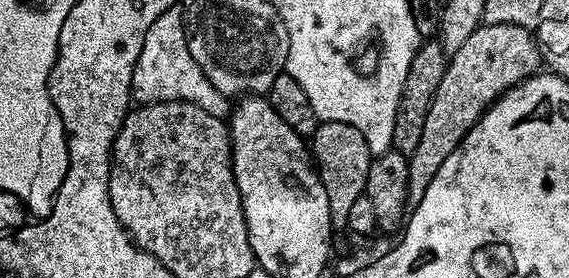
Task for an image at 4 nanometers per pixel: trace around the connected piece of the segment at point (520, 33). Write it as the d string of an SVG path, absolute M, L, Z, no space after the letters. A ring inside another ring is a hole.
M485 24L477 27L472 37L468 37L468 41L464 41L464 45L460 45L460 49L456 49L456 53L449 56L444 77L440 77L440 85L436 85L432 105L428 105L428 117L424 117L424 133L417 142L416 151L408 156L408 193L411 204L420 202L424 193L428 193L428 185L432 185L436 173L440 173L440 165L448 161L448 157L458 148L464 136L475 127L486 108L491 107L509 87L539 74L543 63L543 53L539 50L537 38L532 31L512 24Z

